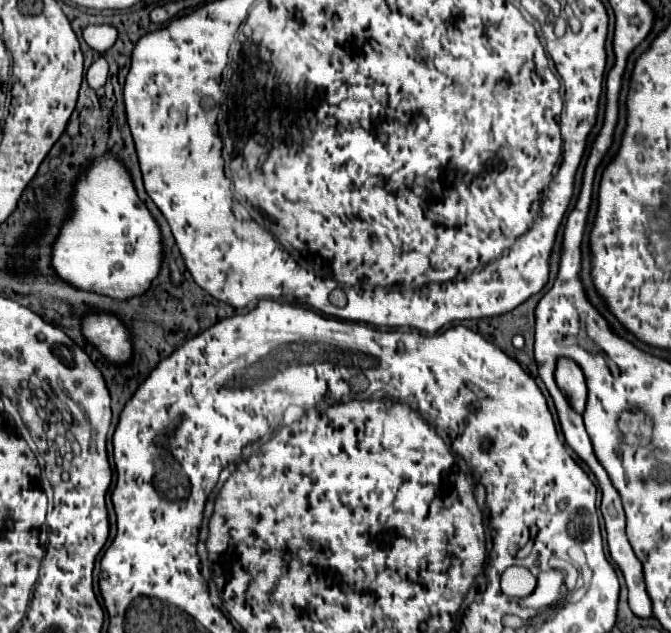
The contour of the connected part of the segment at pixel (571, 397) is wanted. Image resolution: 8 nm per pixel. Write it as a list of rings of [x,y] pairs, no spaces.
[[[560,357],[556,363],[554,375],[556,375],[558,387],[568,397],[568,403],[574,407],[574,411],[582,413],[586,407],[586,397],[588,397],[582,369],[570,357]]]

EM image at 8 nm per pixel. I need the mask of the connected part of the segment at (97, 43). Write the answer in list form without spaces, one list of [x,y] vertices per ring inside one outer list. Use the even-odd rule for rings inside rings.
[[[90,25],[84,29],[84,39],[86,43],[96,49],[96,51],[106,51],[114,45],[118,33],[110,25]]]

